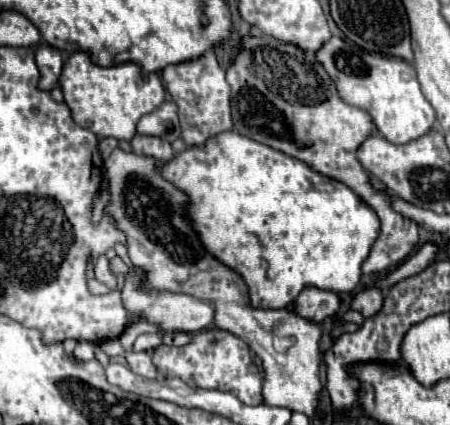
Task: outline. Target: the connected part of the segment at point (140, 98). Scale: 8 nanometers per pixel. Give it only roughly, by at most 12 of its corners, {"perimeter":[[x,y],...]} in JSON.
{"perimeter":[[65,61],[59,85],[73,121],[129,141],[165,101],[155,73]]}

